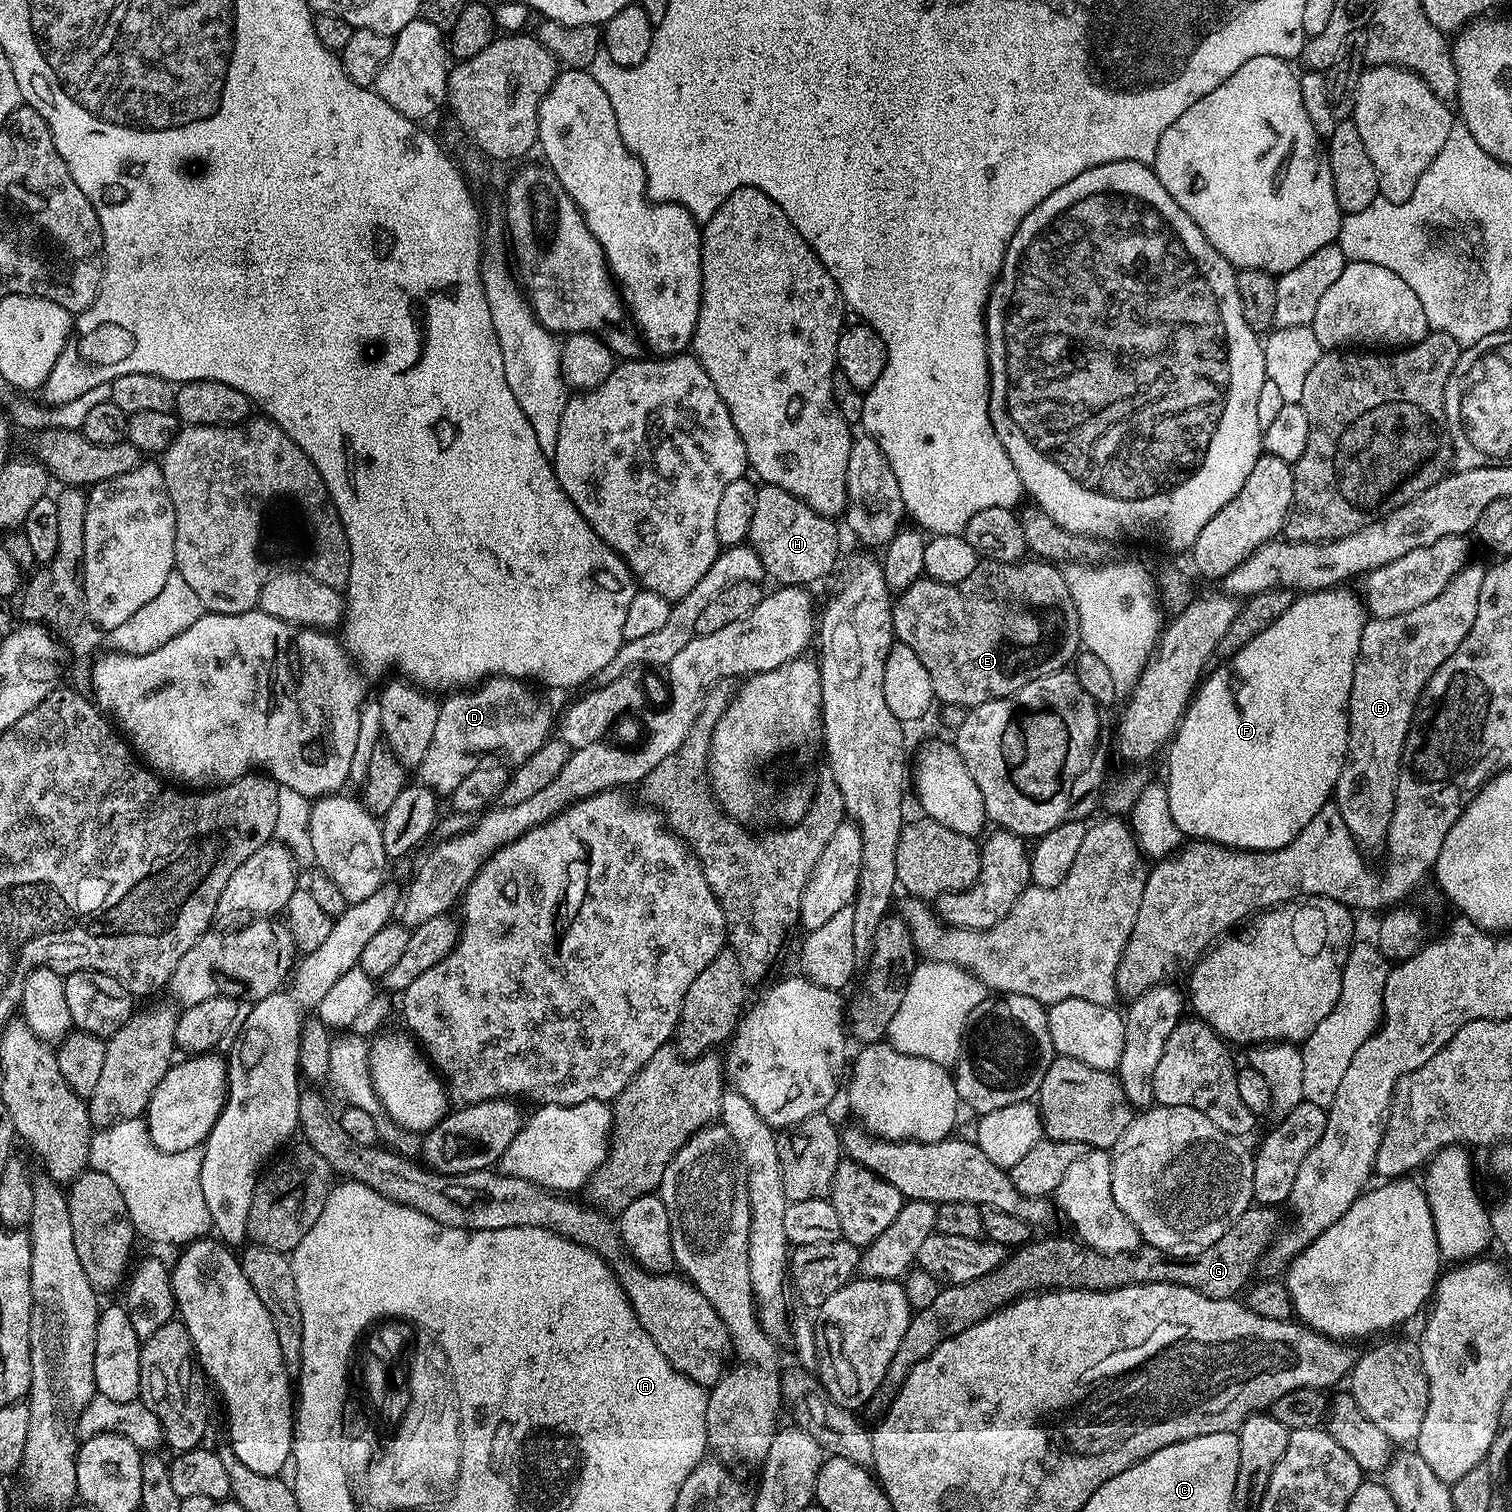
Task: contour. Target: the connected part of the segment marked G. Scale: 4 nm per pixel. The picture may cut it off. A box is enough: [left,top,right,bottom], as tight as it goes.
[879,1206,1281,1398]

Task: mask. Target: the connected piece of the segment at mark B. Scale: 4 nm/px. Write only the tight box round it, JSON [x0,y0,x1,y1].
[1334,562,1485,849]

